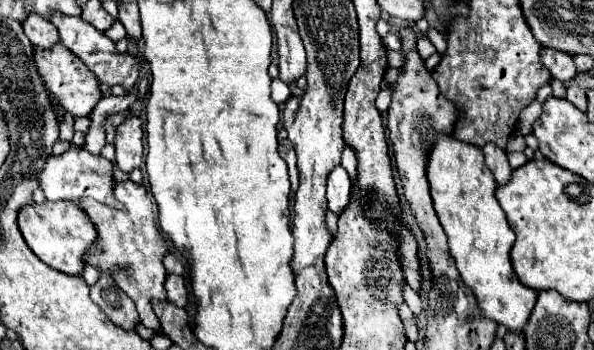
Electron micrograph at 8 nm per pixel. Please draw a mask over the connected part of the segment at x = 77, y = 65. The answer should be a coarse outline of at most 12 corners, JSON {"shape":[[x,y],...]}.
{"shape":[[62,43],[34,49],[50,95],[88,117],[100,83]]}

